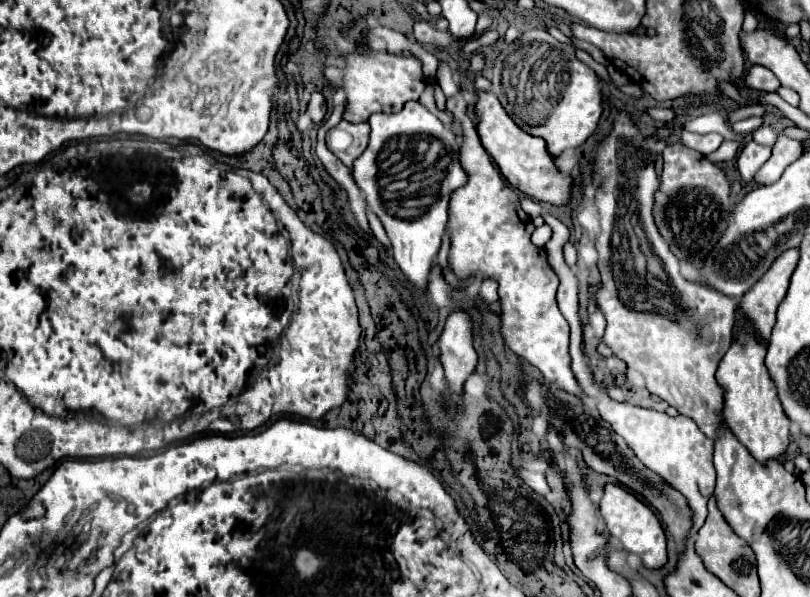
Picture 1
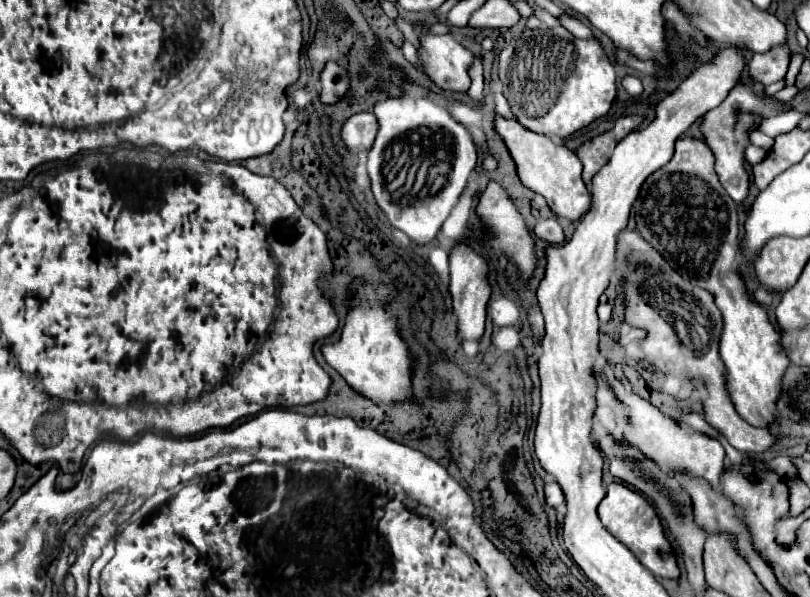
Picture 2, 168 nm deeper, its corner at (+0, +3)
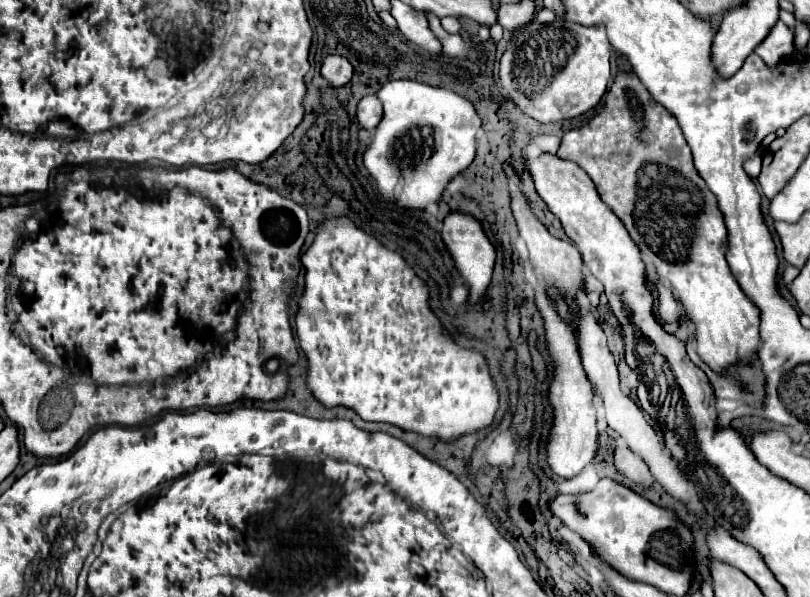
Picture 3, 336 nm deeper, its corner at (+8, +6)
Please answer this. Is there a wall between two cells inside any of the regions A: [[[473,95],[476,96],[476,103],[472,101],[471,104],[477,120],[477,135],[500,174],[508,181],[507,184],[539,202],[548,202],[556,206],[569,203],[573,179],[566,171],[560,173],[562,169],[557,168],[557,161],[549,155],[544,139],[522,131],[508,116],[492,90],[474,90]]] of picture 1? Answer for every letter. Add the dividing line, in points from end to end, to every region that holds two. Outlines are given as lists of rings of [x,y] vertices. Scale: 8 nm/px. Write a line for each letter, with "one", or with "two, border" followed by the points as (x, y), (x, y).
A: one

